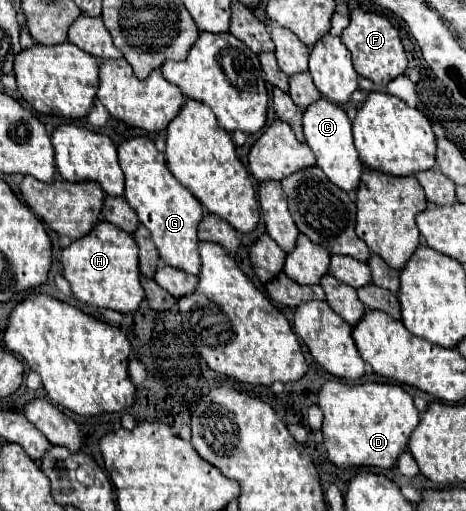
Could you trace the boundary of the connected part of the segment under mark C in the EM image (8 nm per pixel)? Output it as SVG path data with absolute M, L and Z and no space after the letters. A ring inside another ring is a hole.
M318 98L310 108L304 110L302 114L302 126L304 126L304 136L308 146L312 148L316 156L316 164L326 172L326 176L342 190L350 192L358 188L360 174L364 170L358 152L352 142L352 126L346 116L346 112L338 104L330 104L330 100Z

